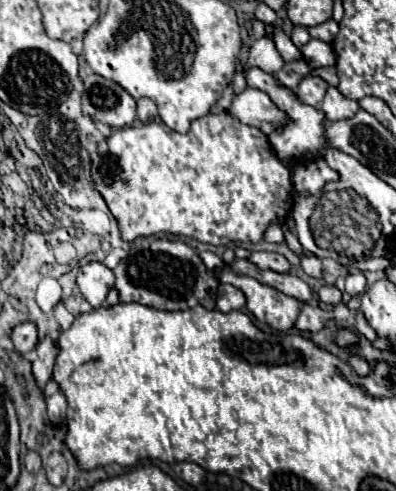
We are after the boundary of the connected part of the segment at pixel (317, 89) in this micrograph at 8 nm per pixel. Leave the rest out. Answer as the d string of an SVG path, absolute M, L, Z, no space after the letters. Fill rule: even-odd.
M307 77L307 79L303 79L303 83L299 83L295 93L301 103L317 107L327 93L327 83L321 77Z

